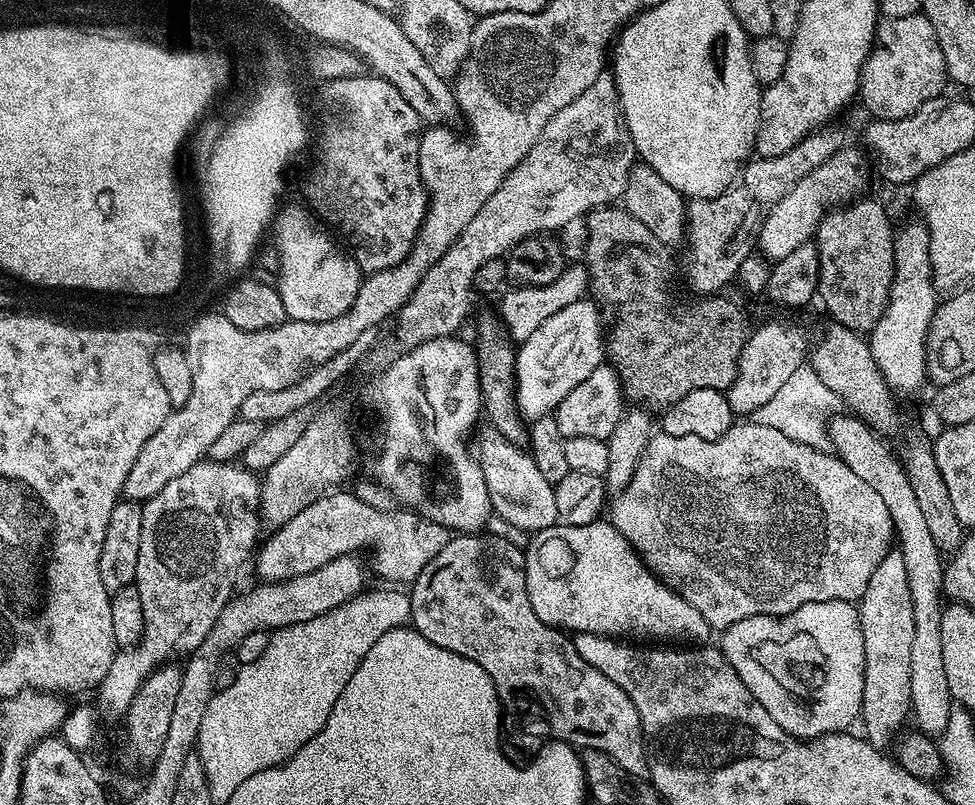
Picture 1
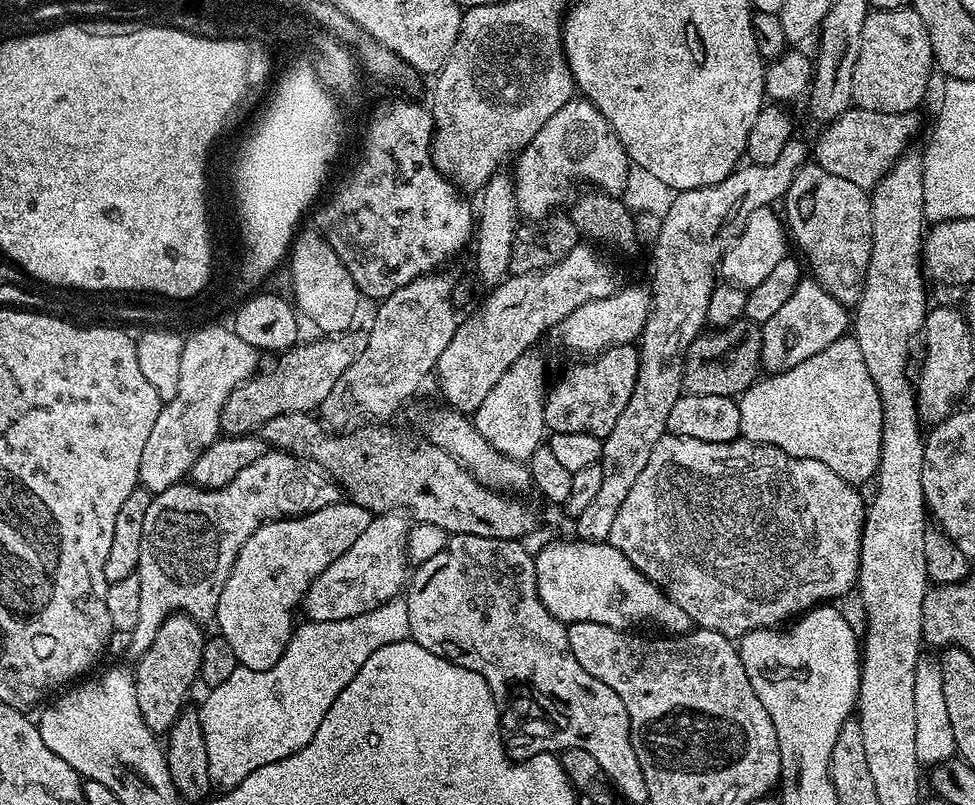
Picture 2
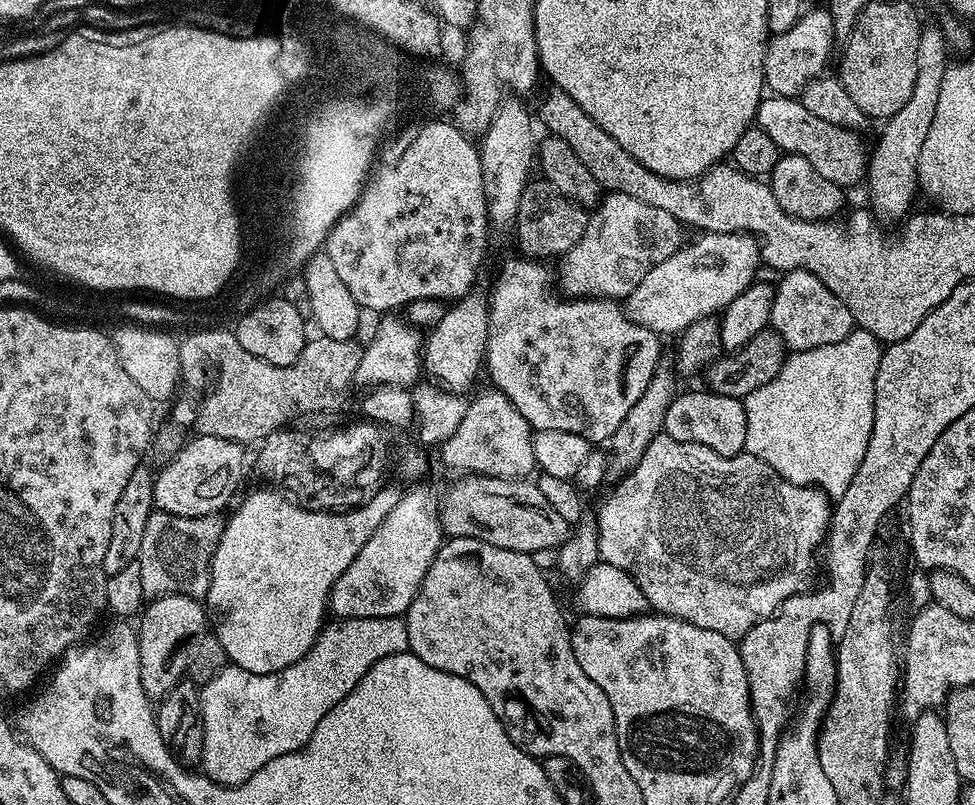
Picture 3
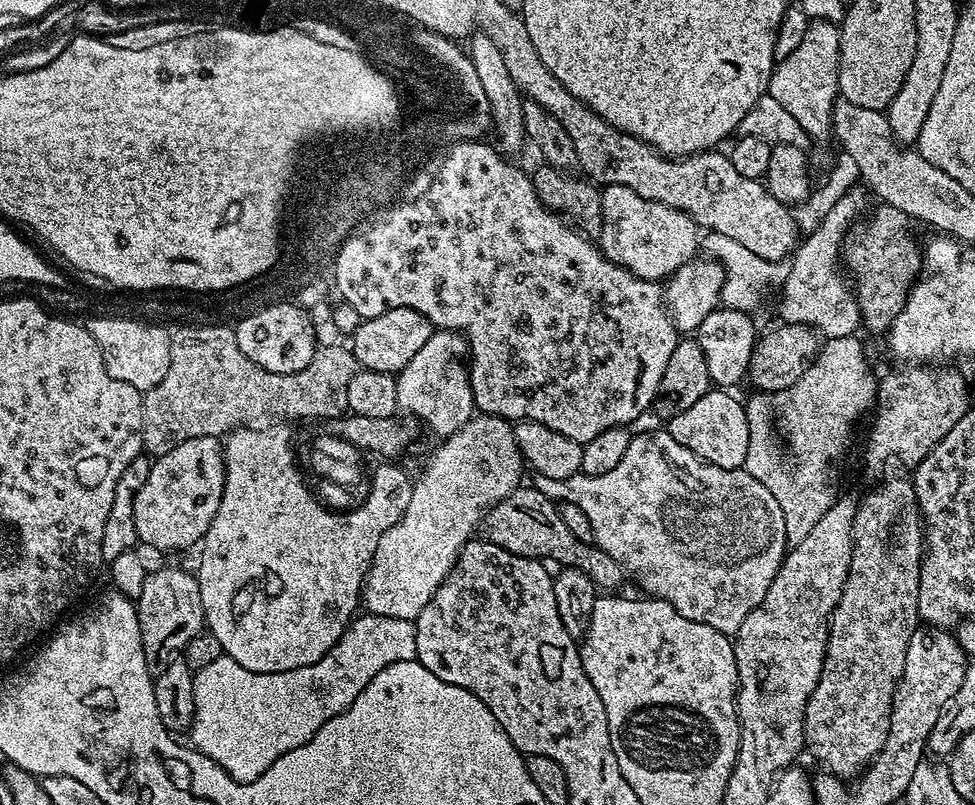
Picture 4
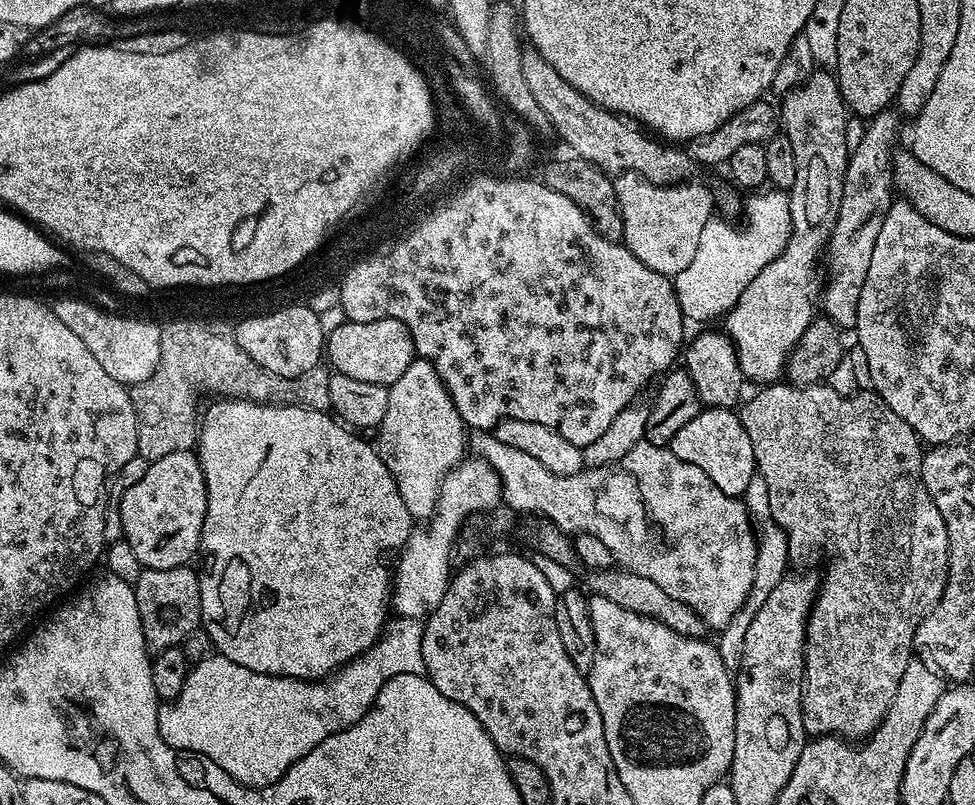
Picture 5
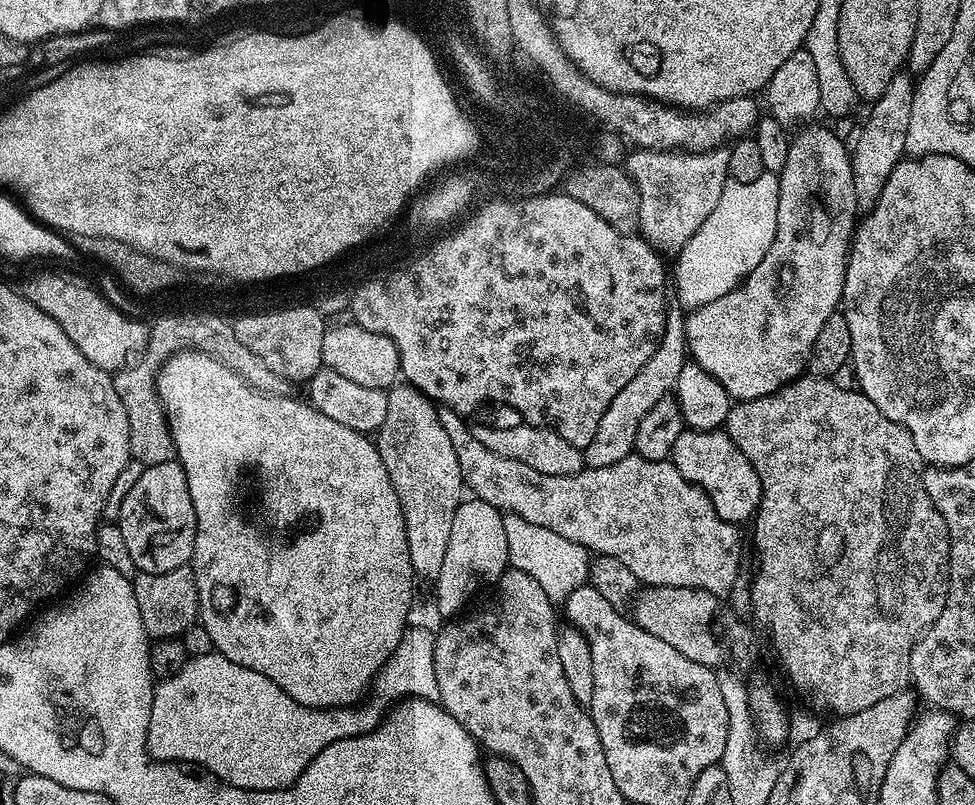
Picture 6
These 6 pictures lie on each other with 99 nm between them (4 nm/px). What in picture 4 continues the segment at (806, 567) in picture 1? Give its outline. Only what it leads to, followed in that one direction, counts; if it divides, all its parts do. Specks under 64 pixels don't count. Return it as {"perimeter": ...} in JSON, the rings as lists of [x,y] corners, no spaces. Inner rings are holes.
{"perimeter":[[[660,430],[656,433],[644,432],[641,436],[639,434],[633,435],[630,446],[626,446],[626,454],[622,454],[622,462],[618,462],[618,466],[614,466],[614,470],[609,470],[606,474],[598,474],[597,476],[577,474],[571,476],[568,480],[536,476],[534,486],[543,496],[547,496],[553,502],[567,501],[567,503],[578,505],[582,514],[586,514],[586,518],[590,518],[595,547],[600,548],[606,554],[610,554],[610,558],[617,560],[624,567],[625,573],[631,579],[633,576],[640,583],[640,588],[644,591],[641,593],[657,600],[670,602],[670,606],[674,606],[674,610],[678,610],[678,614],[682,614],[694,622],[714,626],[714,630],[725,634],[735,634],[742,626],[742,622],[746,622],[746,614],[750,614],[750,610],[757,608],[762,602],[762,598],[766,598],[766,590],[772,579],[776,577],[777,569],[782,563],[779,555],[776,557],[768,553],[775,550],[780,536],[782,540],[782,532],[779,527],[764,532],[764,496],[766,500],[766,489],[763,483],[747,470],[731,472],[730,470],[722,470],[713,464],[708,464],[705,460],[699,460],[694,453],[686,450],[686,446],[678,446],[678,442],[674,442],[674,438],[666,430]]]}

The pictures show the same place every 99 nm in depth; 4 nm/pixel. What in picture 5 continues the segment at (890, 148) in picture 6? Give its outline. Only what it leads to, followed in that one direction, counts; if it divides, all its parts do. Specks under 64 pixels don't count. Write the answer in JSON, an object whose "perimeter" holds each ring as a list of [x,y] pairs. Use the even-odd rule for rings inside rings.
{"perimeter":[[[885,110],[871,117],[867,121],[868,130],[862,140],[857,144],[855,141],[846,166],[840,205],[836,208],[836,215],[830,225],[830,235],[826,240],[828,281],[824,284],[822,312],[841,330],[855,329],[858,294],[862,292],[862,282],[866,278],[870,254],[878,238],[878,230],[882,230],[884,216],[894,202],[888,148],[896,136],[895,115],[897,116],[895,111]]]}

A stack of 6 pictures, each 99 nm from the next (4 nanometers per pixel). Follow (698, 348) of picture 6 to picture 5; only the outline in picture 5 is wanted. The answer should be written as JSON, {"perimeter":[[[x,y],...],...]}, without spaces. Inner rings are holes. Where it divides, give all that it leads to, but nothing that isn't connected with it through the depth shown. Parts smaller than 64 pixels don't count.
{"perimeter":[[[816,70],[811,73],[799,86],[792,88],[790,92],[783,97],[784,100],[778,104],[778,116],[782,121],[783,135],[787,136],[790,146],[792,147],[792,162],[794,165],[794,179],[790,189],[790,203],[786,209],[787,215],[792,215],[790,219],[790,239],[784,245],[784,251],[780,255],[775,256],[768,265],[765,266],[758,274],[758,278],[754,278],[754,282],[750,282],[750,286],[746,286],[746,290],[742,294],[742,298],[738,298],[738,302],[734,307],[728,311],[726,315],[726,322],[728,322],[728,329],[726,335],[732,341],[732,345],[736,347],[736,357],[740,363],[740,373],[744,375],[745,381],[757,380],[757,385],[767,386],[773,382],[781,379],[784,366],[788,363],[788,355],[792,352],[792,348],[796,345],[798,338],[802,336],[806,330],[806,326],[810,326],[810,322],[814,319],[814,311],[812,312],[812,294],[808,288],[812,270],[816,262],[816,258],[822,247],[826,242],[826,229],[831,225],[835,215],[836,208],[840,205],[840,198],[842,196],[842,186],[844,185],[844,175],[846,174],[846,166],[848,165],[848,158],[850,155],[850,140],[848,144],[848,136],[844,133],[844,116],[846,117],[846,109],[844,101],[840,98],[840,87],[836,84],[836,79],[833,73],[828,70]]]}

